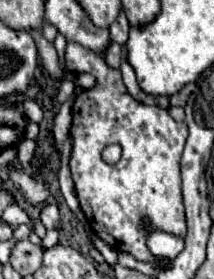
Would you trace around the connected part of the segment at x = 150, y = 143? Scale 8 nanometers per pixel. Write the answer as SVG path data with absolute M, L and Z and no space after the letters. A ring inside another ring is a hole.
M68 42L64 60L70 72L90 72L96 76L96 86L80 92L72 106L70 172L80 208L90 228L116 252L128 252L140 262L154 262L156 256L144 246L144 232L136 218L148 214L160 230L184 238L186 216L180 186L180 156L188 128L184 122L170 118L164 108L134 100L122 82L120 70L110 68L96 52ZM108 144L122 148L122 156L116 164L102 160L102 150Z

